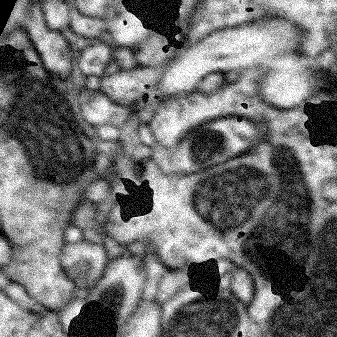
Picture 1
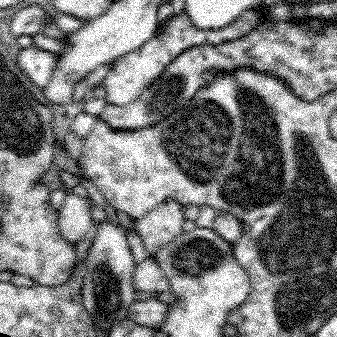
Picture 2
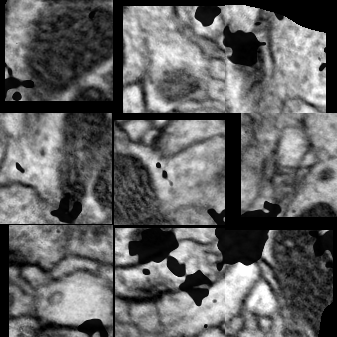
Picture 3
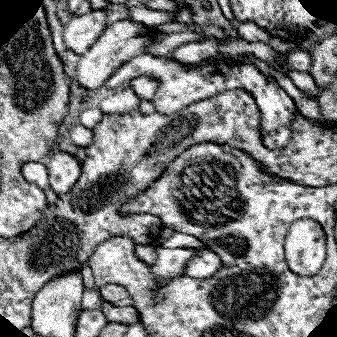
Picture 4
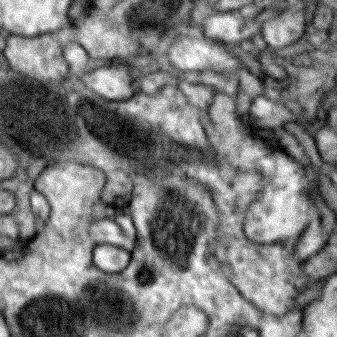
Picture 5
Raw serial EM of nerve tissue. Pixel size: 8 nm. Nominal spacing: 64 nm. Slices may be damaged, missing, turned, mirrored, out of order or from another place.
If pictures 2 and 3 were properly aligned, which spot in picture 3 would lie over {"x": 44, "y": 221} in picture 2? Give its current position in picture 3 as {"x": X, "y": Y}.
{"x": 324, "y": 147}

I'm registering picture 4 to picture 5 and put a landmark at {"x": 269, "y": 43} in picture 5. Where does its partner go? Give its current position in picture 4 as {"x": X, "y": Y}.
{"x": 125, "y": 0}

